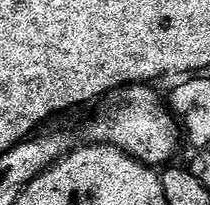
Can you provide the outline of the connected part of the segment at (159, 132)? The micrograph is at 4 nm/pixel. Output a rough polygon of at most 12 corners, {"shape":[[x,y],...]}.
{"shape":[[145,83],[89,125],[88,140],[165,167],[183,129]]}

